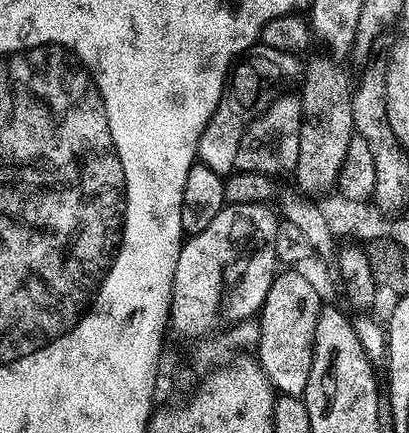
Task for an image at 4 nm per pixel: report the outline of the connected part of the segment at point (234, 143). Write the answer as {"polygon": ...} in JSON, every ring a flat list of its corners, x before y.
{"polygon":[[255,44,241,55,240,61,233,67,228,78,228,85,222,91,220,104,216,104,216,112,212,112,212,120,204,128,204,132,198,141,197,161,203,162,212,172,223,176,229,175,235,169,236,148,244,136,248,125,248,113,246,114,245,102,249,98,258,98,262,94,262,86,258,78,266,74,266,66,278,66,278,82,282,88,286,88,290,81,297,79,300,74,299,59,293,54,276,52,276,48,268,48,261,44]]}

